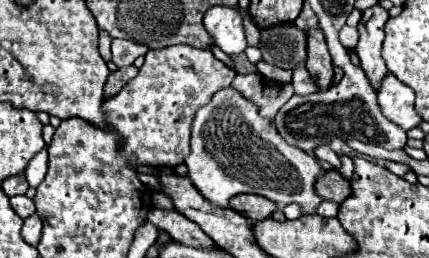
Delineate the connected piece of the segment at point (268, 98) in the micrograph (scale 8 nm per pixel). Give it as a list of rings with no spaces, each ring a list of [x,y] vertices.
[[[260,72],[250,74],[236,74],[232,88],[236,88],[246,100],[258,106],[260,116],[266,120],[274,120],[276,112],[292,98],[294,88],[292,84],[282,84],[262,76]]]

